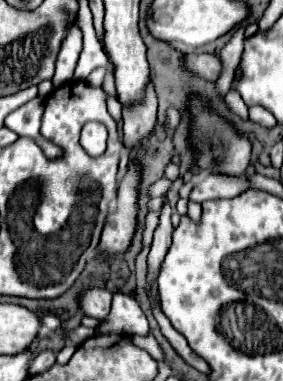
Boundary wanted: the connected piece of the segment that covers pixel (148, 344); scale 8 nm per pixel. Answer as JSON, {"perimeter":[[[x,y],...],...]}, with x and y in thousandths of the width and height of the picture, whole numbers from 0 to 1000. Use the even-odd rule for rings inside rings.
{"perimeter":[[[530,871],[530,877],[516,877],[516,882],[473,882],[466,892],[473,892],[473,903],[481,903],[481,908],[495,908],[495,913],[523,919],[523,924],[537,929],[537,940],[544,940],[544,945],[558,945],[558,950],[587,950],[587,929],[580,929],[572,908],[558,903],[558,892],[537,882],[537,871]]]}

